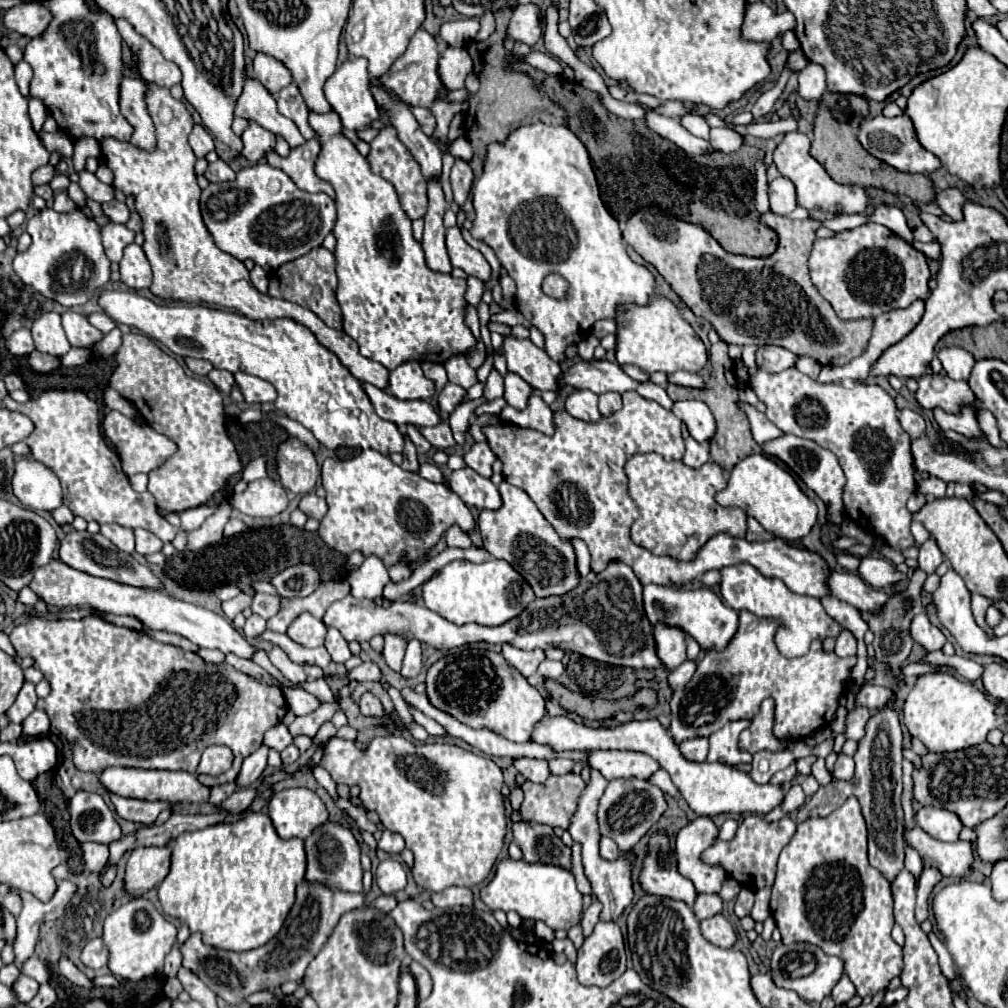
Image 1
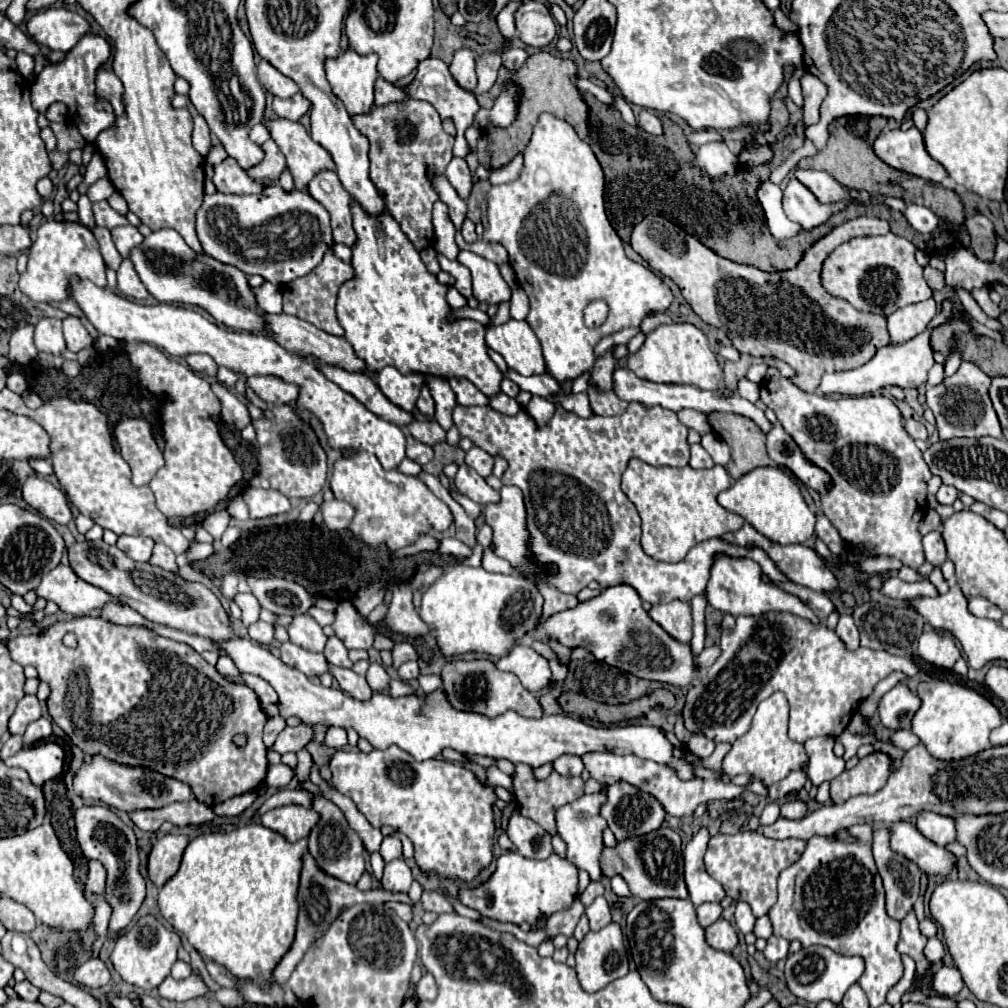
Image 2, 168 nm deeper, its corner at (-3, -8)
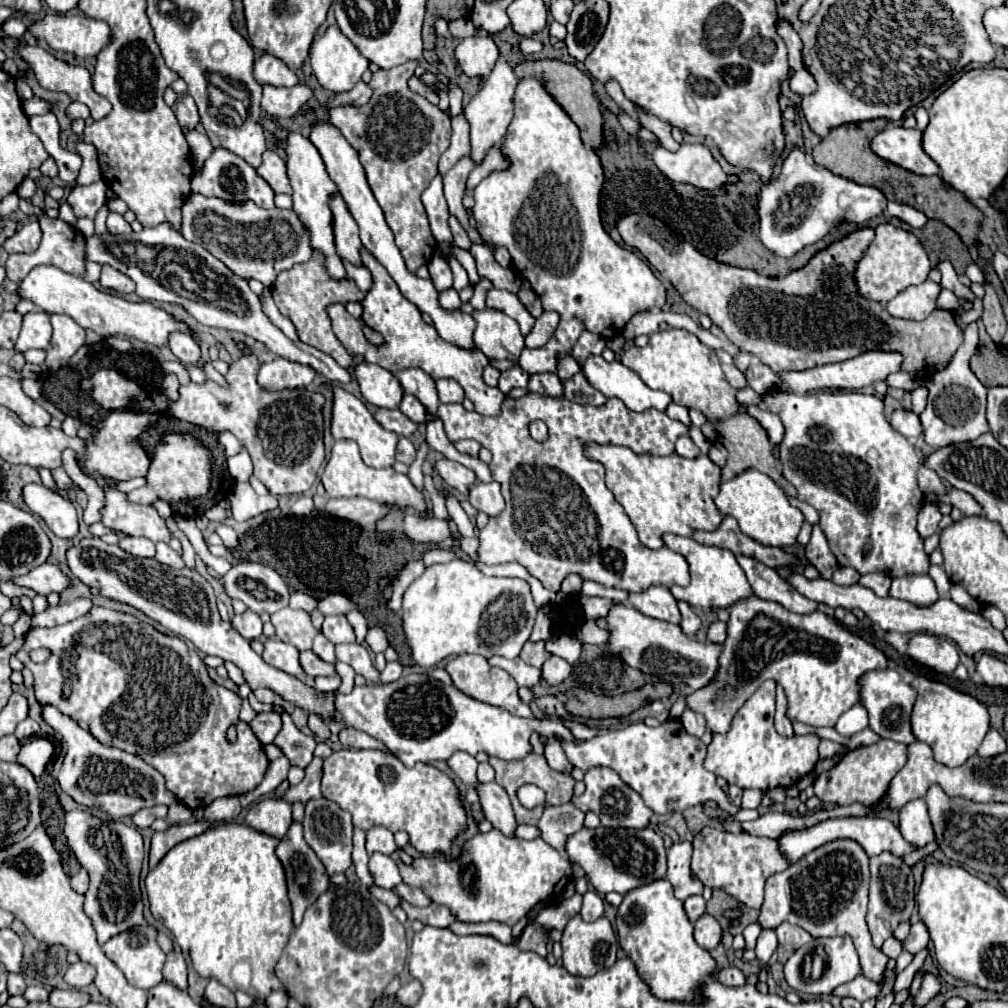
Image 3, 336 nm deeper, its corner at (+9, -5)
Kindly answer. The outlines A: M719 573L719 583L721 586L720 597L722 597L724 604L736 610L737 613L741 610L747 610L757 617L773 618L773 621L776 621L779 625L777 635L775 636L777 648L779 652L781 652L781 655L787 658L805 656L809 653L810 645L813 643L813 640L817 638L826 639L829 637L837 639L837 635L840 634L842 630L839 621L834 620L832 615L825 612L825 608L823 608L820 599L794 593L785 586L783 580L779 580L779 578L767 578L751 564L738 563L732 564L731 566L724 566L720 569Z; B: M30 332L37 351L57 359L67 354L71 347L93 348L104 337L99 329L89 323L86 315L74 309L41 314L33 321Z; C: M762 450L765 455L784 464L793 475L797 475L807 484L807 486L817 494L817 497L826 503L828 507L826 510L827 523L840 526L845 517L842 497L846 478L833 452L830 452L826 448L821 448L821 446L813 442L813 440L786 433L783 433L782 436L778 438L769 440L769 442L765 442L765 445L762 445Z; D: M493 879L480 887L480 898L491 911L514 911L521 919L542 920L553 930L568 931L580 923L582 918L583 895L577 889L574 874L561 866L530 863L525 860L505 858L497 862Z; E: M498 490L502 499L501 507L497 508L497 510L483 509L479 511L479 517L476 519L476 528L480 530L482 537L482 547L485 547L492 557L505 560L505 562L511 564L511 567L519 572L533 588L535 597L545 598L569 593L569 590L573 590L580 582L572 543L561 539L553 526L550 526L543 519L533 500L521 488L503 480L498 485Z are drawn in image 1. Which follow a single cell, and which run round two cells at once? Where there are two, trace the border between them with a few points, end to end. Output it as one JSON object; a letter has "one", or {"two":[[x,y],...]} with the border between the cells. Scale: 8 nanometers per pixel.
{"A":"one","B":{"two":[[60,312],[59,315],[64,334],[72,346]]},"C":"one","D":"one","E":"one"}

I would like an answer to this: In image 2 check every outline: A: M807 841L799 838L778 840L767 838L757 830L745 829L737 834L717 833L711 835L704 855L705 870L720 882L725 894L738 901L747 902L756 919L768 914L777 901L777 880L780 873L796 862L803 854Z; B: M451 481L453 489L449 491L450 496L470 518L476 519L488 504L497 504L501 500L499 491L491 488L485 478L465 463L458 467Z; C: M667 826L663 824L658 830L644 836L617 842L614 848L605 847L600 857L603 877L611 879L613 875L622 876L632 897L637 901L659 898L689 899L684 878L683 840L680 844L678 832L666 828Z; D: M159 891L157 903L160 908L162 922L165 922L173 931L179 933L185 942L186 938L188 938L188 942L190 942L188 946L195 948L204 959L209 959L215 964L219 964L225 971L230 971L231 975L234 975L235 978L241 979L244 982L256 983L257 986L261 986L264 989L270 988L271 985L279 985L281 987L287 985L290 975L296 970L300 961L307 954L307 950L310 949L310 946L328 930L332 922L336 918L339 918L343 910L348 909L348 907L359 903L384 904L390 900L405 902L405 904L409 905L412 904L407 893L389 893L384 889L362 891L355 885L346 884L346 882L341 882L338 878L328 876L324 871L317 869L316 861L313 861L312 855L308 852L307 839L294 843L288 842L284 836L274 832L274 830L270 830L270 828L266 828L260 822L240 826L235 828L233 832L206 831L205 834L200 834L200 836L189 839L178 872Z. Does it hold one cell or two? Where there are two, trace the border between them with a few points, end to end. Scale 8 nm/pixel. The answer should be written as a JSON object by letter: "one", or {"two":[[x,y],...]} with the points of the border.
{"A":"one","B":{"two":[[453,489],[463,493],[482,508]]},"C":"one","D":{"two":[[307,851],[302,856],[298,878],[294,937],[271,969],[266,979],[270,985]]}}

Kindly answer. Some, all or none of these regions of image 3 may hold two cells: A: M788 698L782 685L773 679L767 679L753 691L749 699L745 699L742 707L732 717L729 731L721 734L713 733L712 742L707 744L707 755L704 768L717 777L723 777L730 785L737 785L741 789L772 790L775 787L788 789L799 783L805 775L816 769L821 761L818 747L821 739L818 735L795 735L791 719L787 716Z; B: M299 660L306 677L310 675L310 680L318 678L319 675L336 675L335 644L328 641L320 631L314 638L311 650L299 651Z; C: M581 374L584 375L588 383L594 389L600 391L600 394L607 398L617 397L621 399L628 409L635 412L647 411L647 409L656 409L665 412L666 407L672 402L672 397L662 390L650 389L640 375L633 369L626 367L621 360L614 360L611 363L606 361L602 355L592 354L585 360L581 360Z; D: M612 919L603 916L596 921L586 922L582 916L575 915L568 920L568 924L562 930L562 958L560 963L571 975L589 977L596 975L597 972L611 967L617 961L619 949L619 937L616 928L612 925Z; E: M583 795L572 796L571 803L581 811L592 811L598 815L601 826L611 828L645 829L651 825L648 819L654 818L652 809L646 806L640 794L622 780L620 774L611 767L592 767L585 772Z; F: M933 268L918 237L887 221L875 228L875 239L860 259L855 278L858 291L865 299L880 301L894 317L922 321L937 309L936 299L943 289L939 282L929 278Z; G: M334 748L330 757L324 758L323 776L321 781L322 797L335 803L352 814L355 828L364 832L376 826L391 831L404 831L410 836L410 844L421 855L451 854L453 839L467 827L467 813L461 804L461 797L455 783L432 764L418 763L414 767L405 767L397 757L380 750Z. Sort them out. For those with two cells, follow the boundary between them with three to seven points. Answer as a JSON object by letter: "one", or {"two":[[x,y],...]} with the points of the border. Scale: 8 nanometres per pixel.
{"A":{"two":[[776,683],[774,728],[779,734],[794,735]]},"B":{"two":[[310,650],[326,662],[334,664]]},"C":"one","D":"one","E":"one","F":{"two":[[928,277],[926,280],[917,284],[911,284],[900,290],[885,305]]},"G":"one"}

